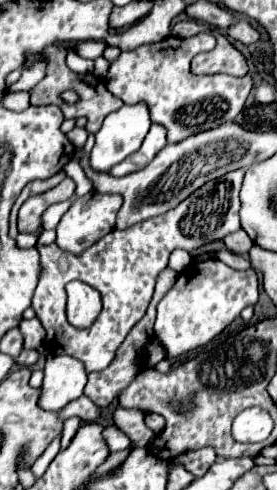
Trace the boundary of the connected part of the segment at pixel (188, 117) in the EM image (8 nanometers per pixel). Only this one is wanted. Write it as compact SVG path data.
M196 34L192 38L168 36L166 40L154 44L142 44L134 50L122 52L108 70L106 88L120 98L124 104L136 104L140 100L148 102L152 122L162 124L168 130L168 142L180 142L196 132L214 128L226 120L234 120L252 90L252 76L228 76L210 74L196 76L190 72L190 62L196 54L212 50L212 34Z

